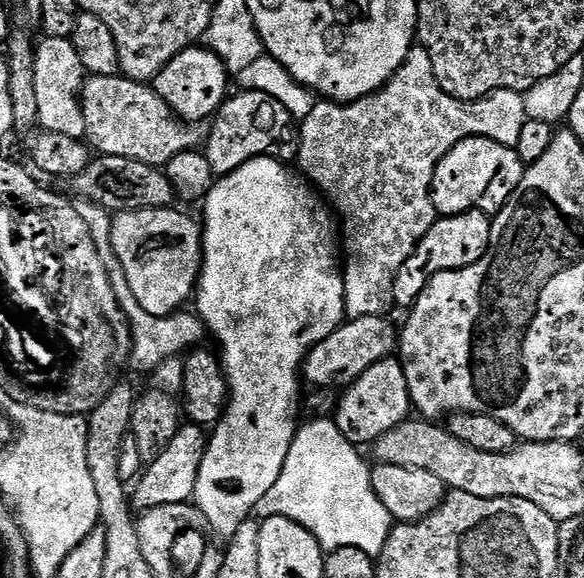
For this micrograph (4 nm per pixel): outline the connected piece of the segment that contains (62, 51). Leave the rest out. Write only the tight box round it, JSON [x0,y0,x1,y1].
[35,37,88,138]

